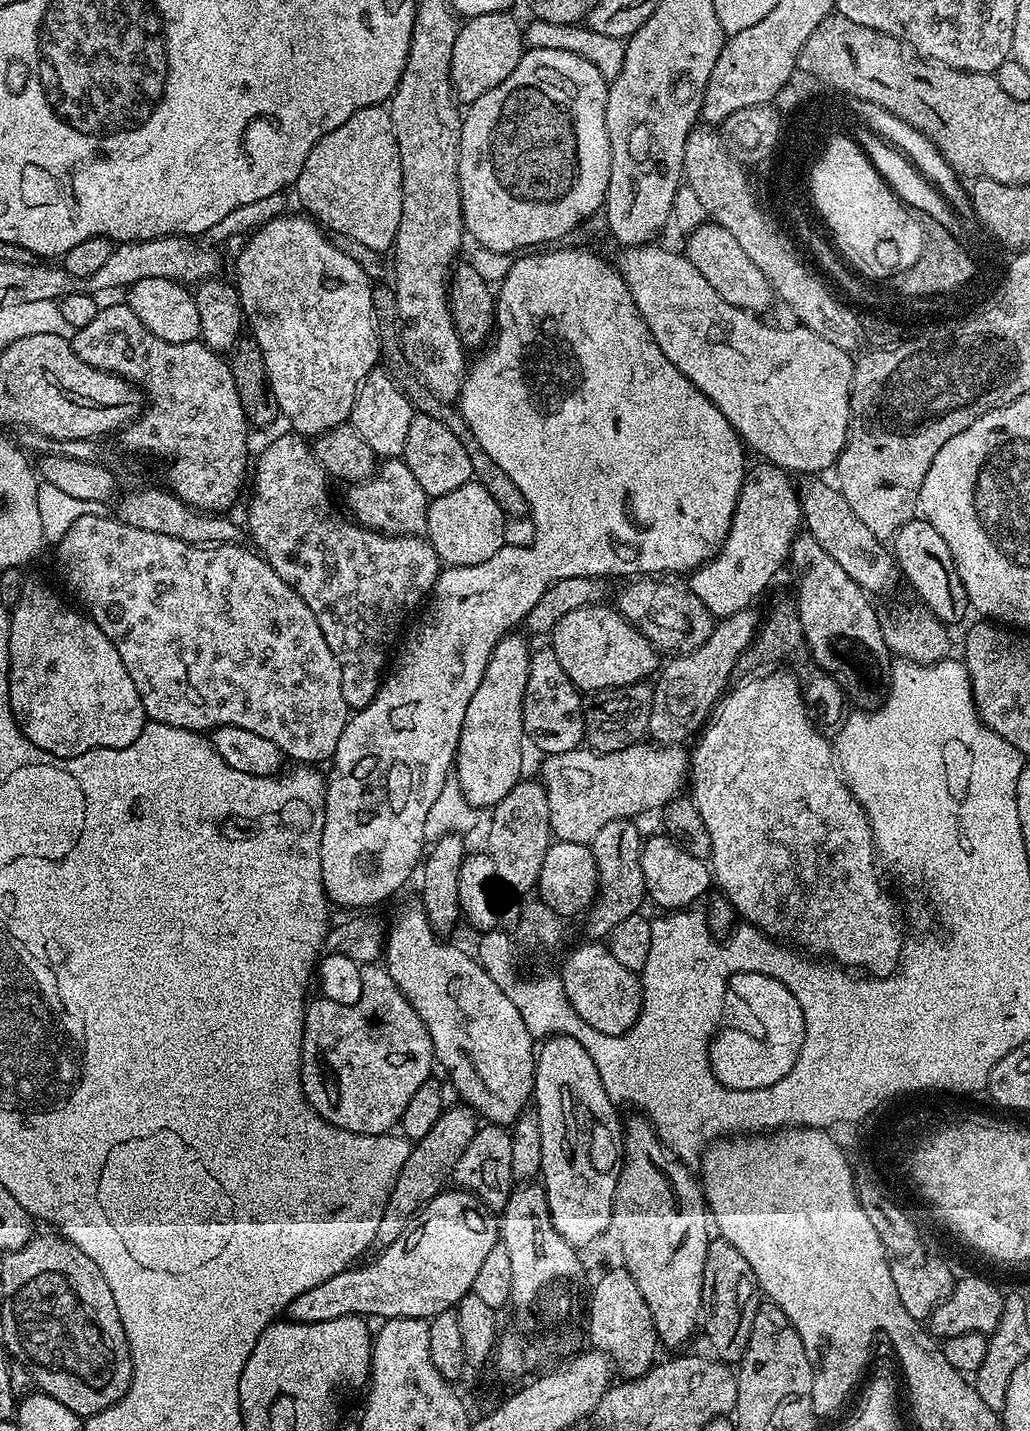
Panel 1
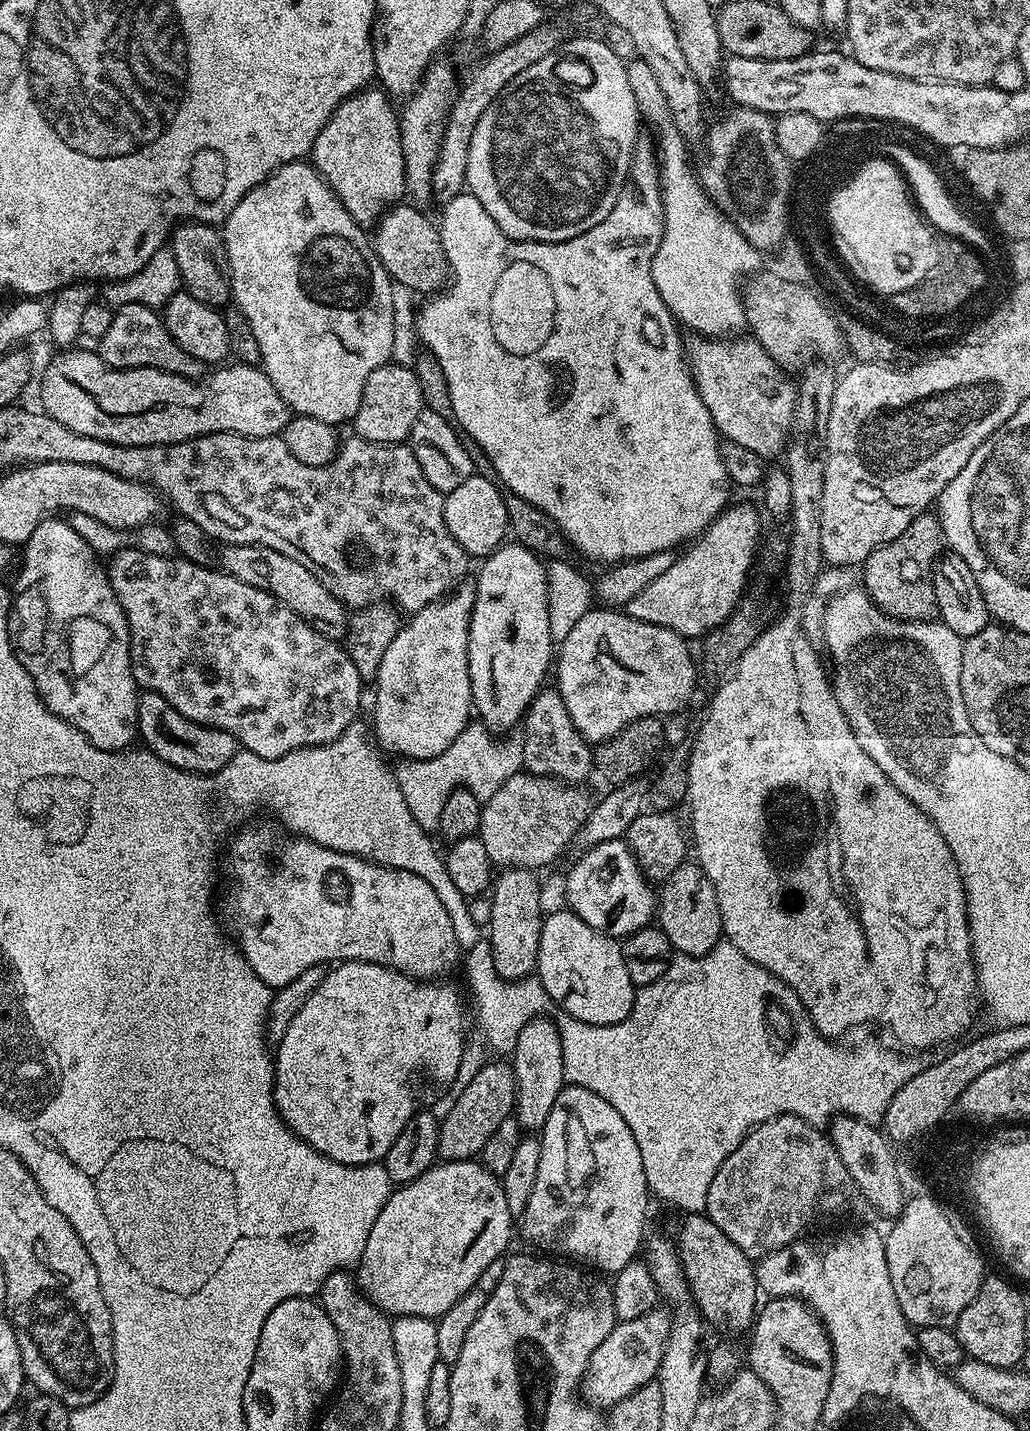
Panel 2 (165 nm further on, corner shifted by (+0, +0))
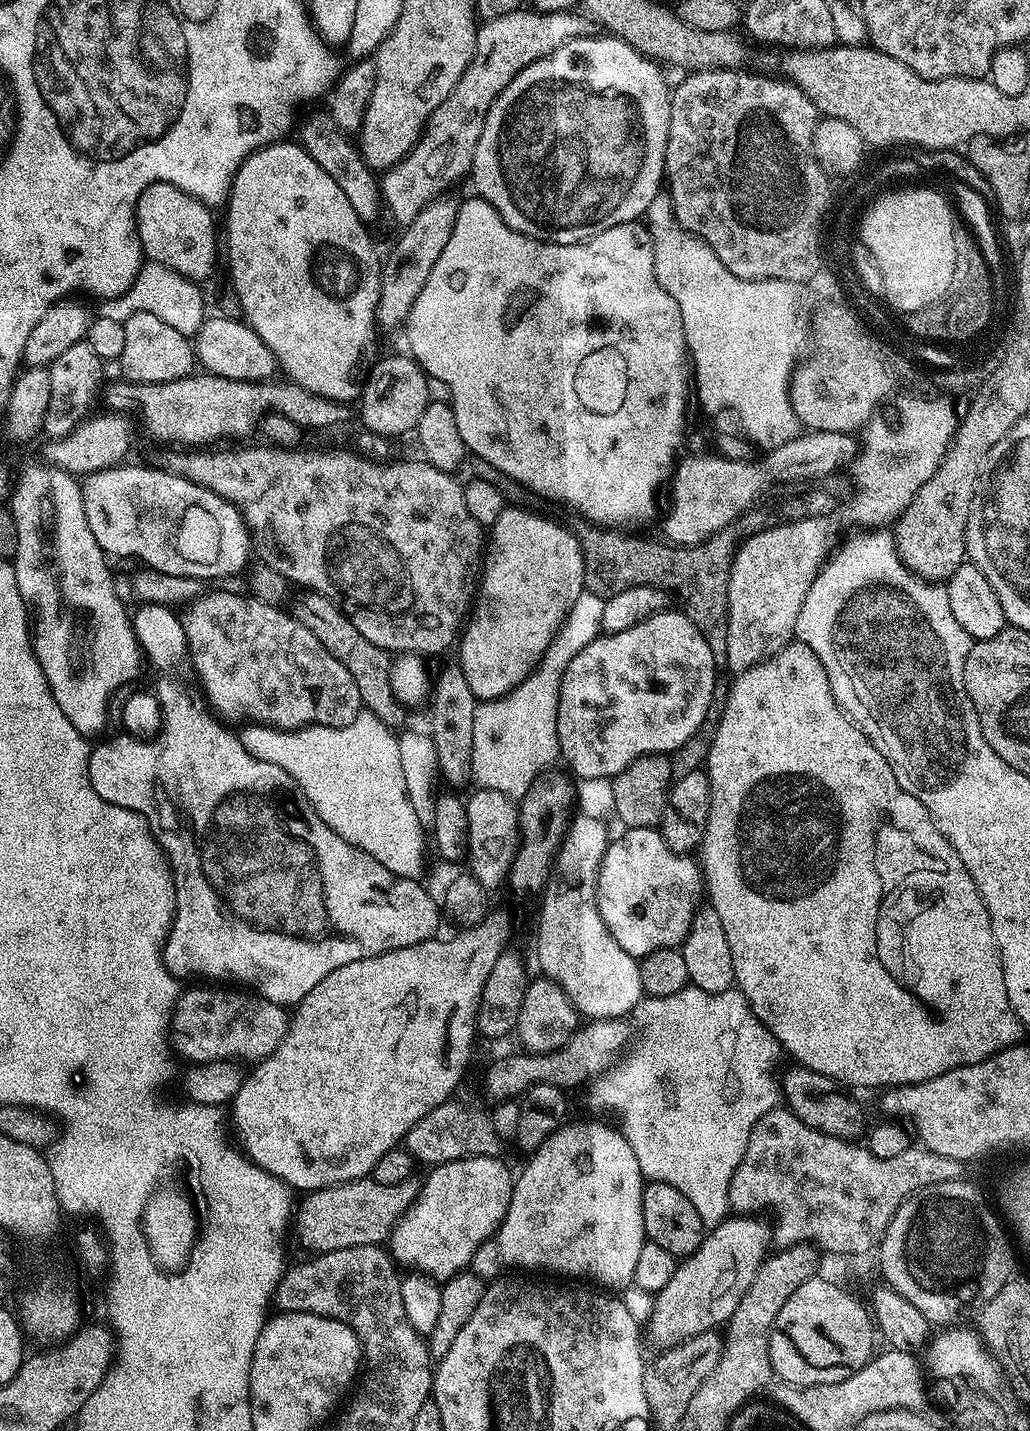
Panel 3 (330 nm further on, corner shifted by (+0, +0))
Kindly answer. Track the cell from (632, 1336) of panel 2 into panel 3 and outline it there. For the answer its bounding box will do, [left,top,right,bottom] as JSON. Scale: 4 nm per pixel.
[646,1218,766,1349]

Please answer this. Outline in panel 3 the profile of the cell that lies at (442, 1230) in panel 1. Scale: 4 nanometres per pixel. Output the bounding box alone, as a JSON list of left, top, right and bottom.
[390,1156,514,1282]

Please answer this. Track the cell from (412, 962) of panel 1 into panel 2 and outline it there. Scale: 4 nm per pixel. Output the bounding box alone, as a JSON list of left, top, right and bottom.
[228,819,462,990]

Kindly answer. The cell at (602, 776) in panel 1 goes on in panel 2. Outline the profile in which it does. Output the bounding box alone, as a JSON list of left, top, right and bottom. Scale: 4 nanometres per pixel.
[478,770,594,870]

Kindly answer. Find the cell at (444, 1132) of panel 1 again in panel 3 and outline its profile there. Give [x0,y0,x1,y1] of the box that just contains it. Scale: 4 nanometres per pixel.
[484,1019,630,1102]

